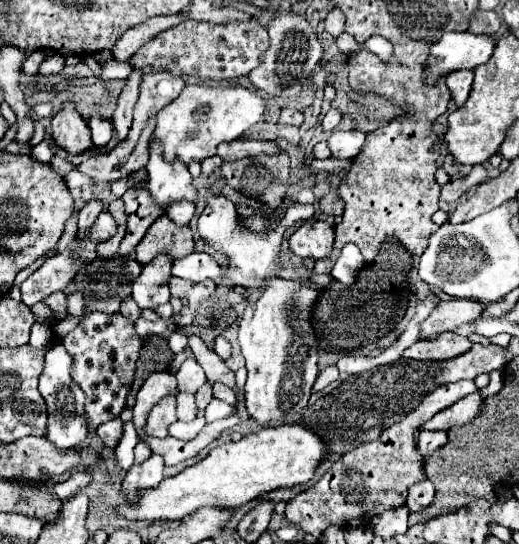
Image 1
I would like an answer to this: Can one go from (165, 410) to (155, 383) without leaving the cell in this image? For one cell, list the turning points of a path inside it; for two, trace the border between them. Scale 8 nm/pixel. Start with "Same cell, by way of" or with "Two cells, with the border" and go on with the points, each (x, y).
Two cells, with the border (141, 432), (145, 426), (149, 411), (158, 403), (158, 400), (163, 399), (169, 393), (175, 393), (176, 395)

